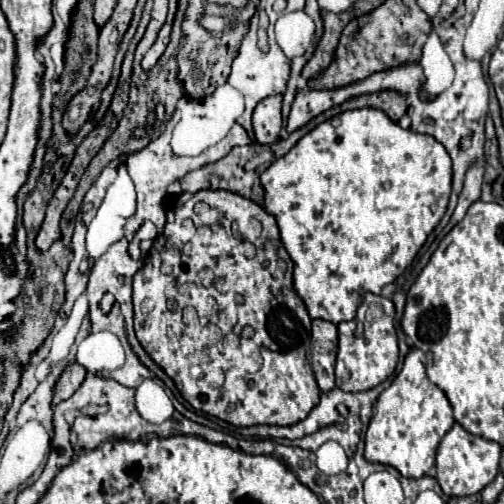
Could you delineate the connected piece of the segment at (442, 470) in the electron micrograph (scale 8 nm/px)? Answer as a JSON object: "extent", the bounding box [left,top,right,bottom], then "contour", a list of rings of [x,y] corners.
{"extent":[436,424,500,496],"contour":[[[454,424],[436,450],[436,480],[446,496],[472,496],[496,478],[498,460],[500,446],[496,442],[474,436],[466,432],[462,426]]]}

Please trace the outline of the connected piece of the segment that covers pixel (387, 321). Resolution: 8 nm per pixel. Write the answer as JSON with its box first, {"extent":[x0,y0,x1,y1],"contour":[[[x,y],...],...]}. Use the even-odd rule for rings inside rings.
{"extent":[336,294,398,392],"contour":[[[366,294],[358,306],[358,314],[350,322],[338,324],[340,348],[336,358],[336,386],[344,392],[362,392],[378,386],[390,374],[394,374],[398,364],[398,340],[394,328],[396,308],[392,300],[376,294]]]}

